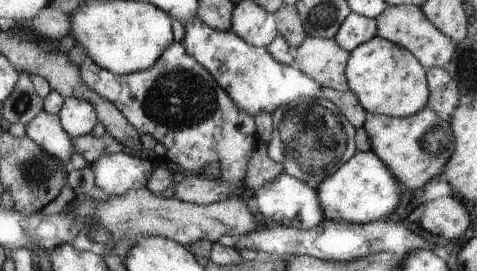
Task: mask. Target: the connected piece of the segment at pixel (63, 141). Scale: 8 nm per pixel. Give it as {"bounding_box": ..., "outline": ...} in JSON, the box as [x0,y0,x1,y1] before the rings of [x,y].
{"bounding_box":[25,110,75,172],"outline":[[[43,110],[25,129],[26,135],[37,142],[39,147],[61,160],[68,172],[73,169],[70,163],[70,157],[75,152],[73,138],[63,129],[58,114]]]}

